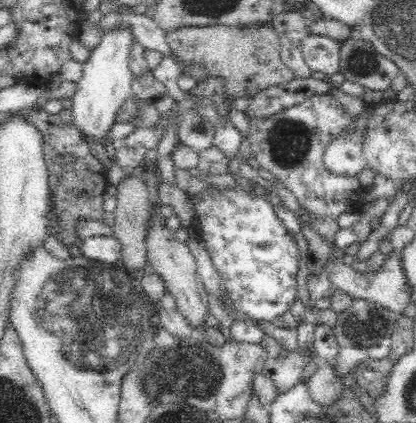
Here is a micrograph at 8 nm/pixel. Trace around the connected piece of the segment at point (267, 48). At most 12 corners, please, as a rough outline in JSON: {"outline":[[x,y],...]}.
{"outline":[[270,23],[166,33],[230,99],[289,82]]}

